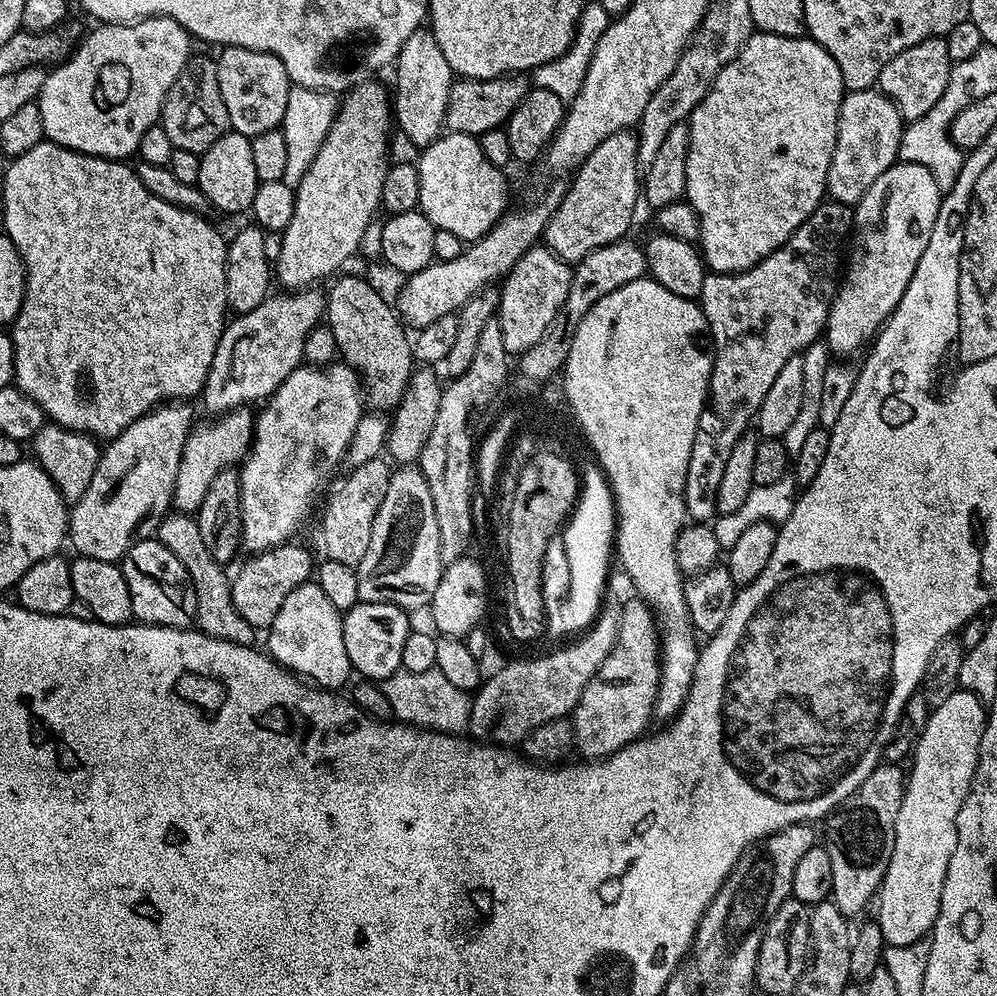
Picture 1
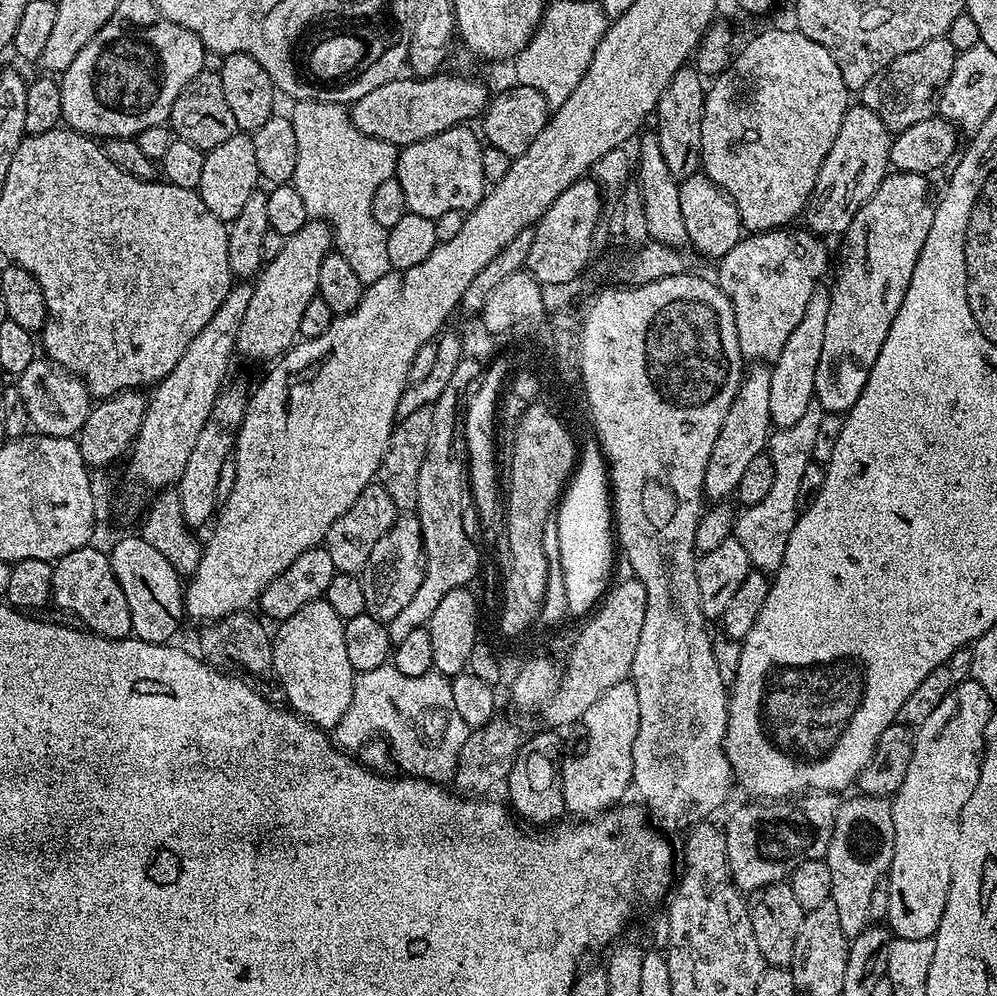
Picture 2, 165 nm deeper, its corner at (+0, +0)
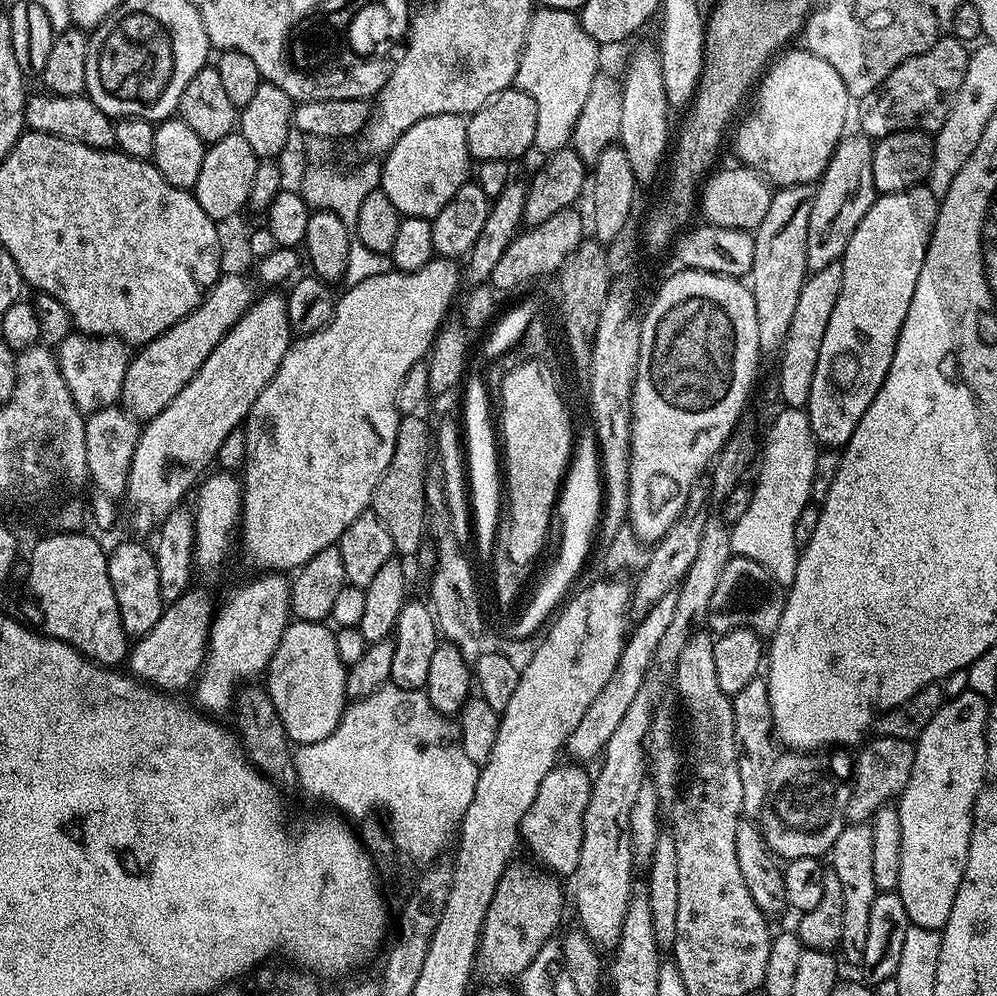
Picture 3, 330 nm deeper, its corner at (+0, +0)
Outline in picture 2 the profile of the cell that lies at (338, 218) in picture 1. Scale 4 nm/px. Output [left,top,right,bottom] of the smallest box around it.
[236,219,333,361]

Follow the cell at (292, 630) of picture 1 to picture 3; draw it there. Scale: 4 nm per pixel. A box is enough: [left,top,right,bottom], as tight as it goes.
[266,620,350,745]

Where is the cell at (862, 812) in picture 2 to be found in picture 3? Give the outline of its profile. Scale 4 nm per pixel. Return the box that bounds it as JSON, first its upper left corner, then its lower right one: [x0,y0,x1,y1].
[830,824,877,966]

